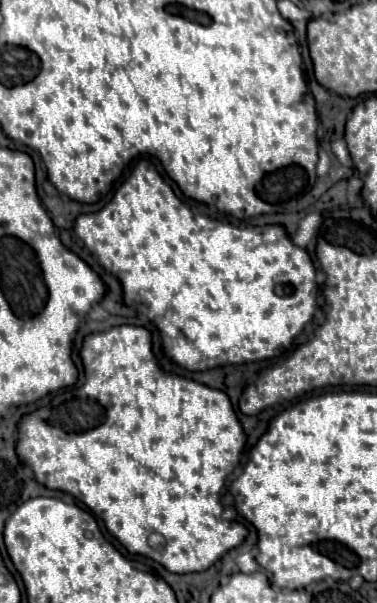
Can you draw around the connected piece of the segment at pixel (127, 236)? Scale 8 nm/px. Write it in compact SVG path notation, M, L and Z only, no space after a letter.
M140 161L134 167L132 175L100 213L80 215L76 219L76 235L98 255L100 265L122 281L126 305L144 307L148 319L162 333L166 355L188 371L278 357L290 349L318 309L320 289L314 281L316 267L312 257L292 243L284 225L240 229L212 217L194 217L150 161Z

